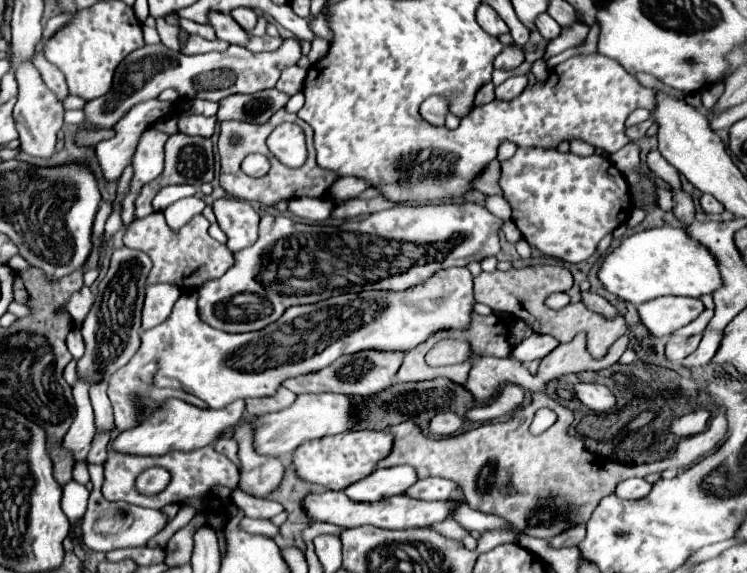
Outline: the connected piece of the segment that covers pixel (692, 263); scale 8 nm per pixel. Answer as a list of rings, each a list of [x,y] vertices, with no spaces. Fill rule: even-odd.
[[[652,228],[636,232],[622,240],[622,244],[610,252],[598,272],[602,284],[618,298],[642,304],[660,296],[694,296],[714,294],[722,286],[718,262],[710,250],[698,240],[692,240],[684,228]]]

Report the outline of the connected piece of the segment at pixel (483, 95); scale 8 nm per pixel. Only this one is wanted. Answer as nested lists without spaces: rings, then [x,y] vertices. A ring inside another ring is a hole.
[[[488,82],[488,84],[484,84],[480,90],[478,90],[478,94],[476,94],[476,98],[474,98],[474,106],[484,106],[484,104],[488,104],[488,102],[492,102],[496,96],[494,96],[494,84],[492,82]]]

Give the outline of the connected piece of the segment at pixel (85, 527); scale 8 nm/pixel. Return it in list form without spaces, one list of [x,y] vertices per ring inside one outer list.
[[[88,464],[88,471],[93,488],[90,500],[88,500],[88,510],[86,510],[84,520],[80,524],[82,542],[88,548],[92,548],[96,552],[110,552],[110,550],[116,550],[116,548],[144,546],[152,536],[156,536],[168,524],[168,516],[162,510],[142,508],[142,506],[128,504],[128,502],[108,502],[101,492],[104,481],[104,467]]]

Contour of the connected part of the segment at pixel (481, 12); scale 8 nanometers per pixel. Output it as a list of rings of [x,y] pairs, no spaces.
[[[482,4],[478,8],[478,24],[492,36],[500,36],[500,34],[506,34],[508,32],[508,26],[506,22],[498,16],[498,12],[494,12],[494,8],[490,8],[488,4]]]

